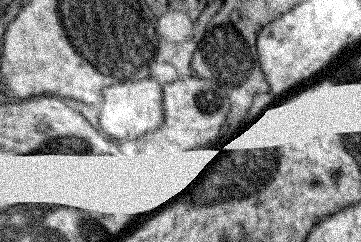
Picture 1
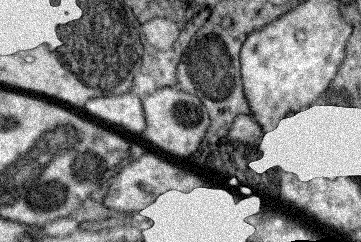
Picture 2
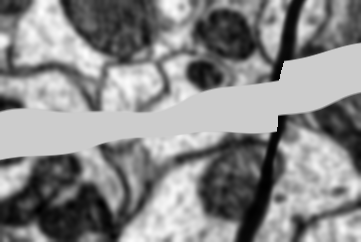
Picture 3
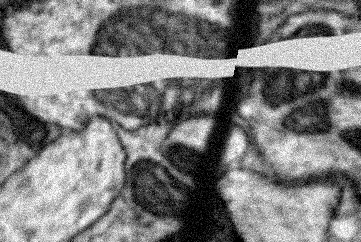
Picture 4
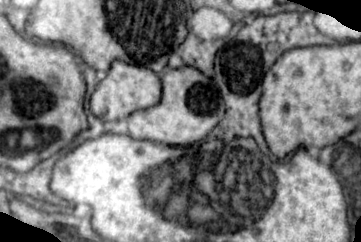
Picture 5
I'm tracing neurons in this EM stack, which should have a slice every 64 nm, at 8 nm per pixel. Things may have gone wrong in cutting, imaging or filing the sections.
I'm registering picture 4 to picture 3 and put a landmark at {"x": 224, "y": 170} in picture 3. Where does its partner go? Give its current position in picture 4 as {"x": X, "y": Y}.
{"x": 187, "y": 90}

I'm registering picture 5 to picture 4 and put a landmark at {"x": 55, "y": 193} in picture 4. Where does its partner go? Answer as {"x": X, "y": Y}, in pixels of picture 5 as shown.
{"x": 321, "y": 95}

